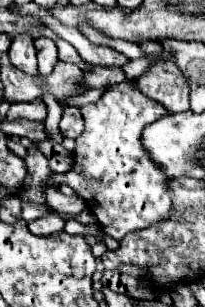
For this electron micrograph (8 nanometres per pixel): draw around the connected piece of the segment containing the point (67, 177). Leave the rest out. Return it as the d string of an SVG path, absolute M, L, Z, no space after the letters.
M124 79L122 83L110 87L100 97L100 101L82 107L82 117L86 119L86 131L75 139L78 157L74 157L74 165L68 173L55 174L48 167L48 159L36 147L32 147L32 145L28 147L28 155L24 157L24 161L26 161L28 173L32 175L32 185L30 185L30 189L22 189L22 195L18 195L18 197L28 199L28 201L36 201L36 203L44 203L44 199L42 199L42 183L44 181L50 181L50 183L57 185L70 185L88 205L94 205L88 209L96 215L104 233L116 241L120 241L126 233L146 229L150 225L166 221L170 217L170 209L172 209L172 189L168 185L168 177L162 171L162 165L152 161L146 147L142 145L144 127L166 117L166 115L170 115L170 111L162 103L144 95L140 91L140 87L136 85L136 81Z

